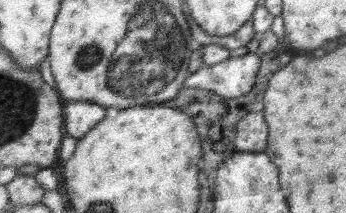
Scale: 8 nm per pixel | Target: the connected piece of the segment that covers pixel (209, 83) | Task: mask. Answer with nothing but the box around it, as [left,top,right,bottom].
[183,52,260,98]

